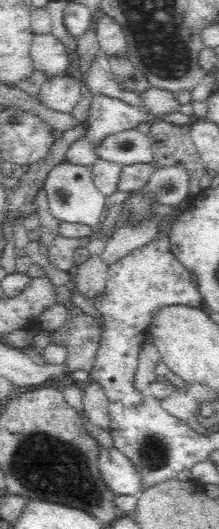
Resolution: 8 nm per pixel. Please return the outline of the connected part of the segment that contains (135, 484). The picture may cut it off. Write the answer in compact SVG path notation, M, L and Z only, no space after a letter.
M101 448L99 470L101 478L107 482L109 490L115 492L115 496L121 494L137 496L139 492L143 492L143 476L135 468L135 464L119 450Z

